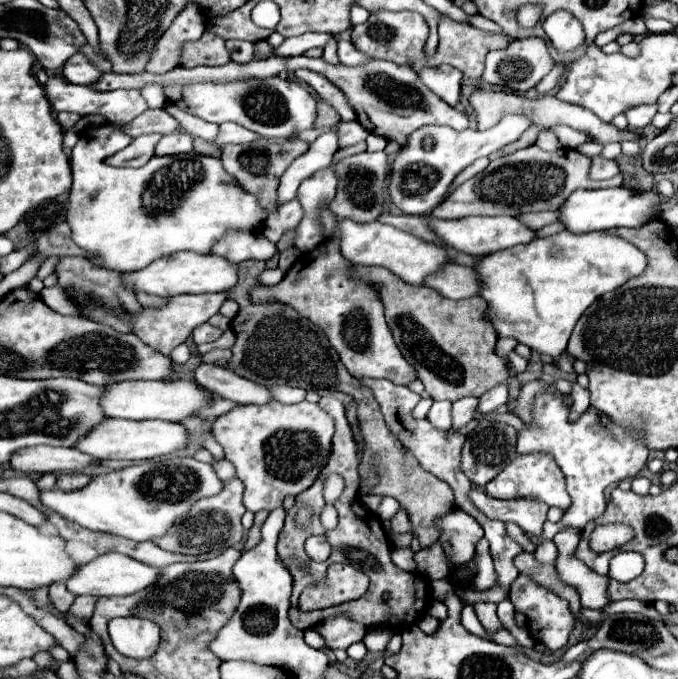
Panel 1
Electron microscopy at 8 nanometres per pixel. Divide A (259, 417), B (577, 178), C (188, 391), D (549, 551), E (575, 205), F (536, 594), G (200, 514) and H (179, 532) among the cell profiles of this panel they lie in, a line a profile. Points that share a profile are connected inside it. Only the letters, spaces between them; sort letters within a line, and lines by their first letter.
A
B
C
D
E
F
G H

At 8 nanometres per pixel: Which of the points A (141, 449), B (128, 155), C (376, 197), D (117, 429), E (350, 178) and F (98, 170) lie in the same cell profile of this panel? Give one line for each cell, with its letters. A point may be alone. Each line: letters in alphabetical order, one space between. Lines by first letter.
A D
B
C E
F

